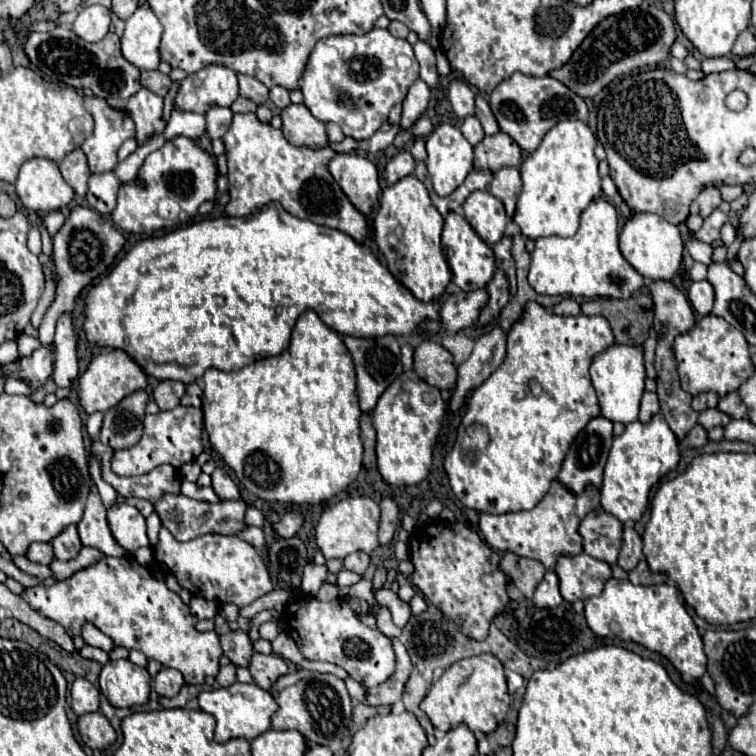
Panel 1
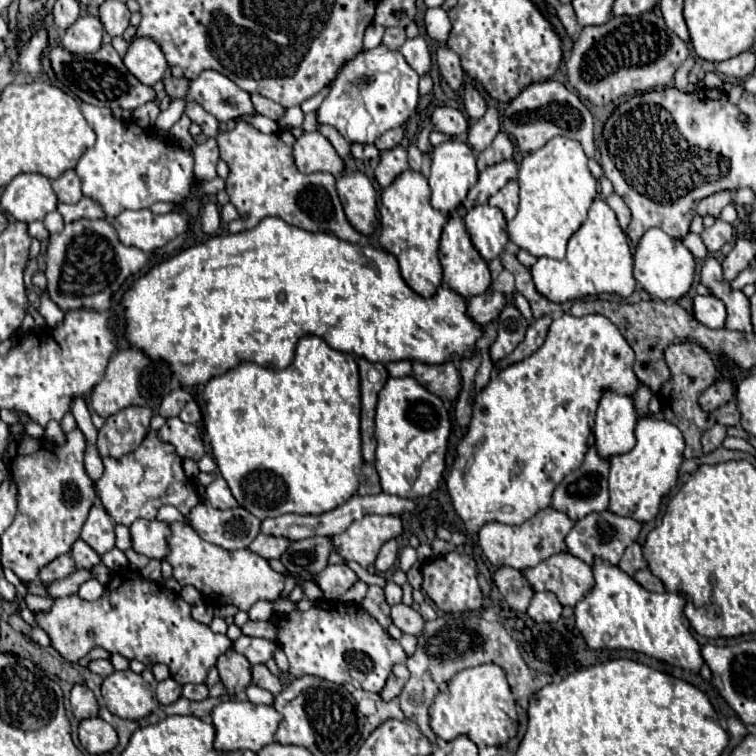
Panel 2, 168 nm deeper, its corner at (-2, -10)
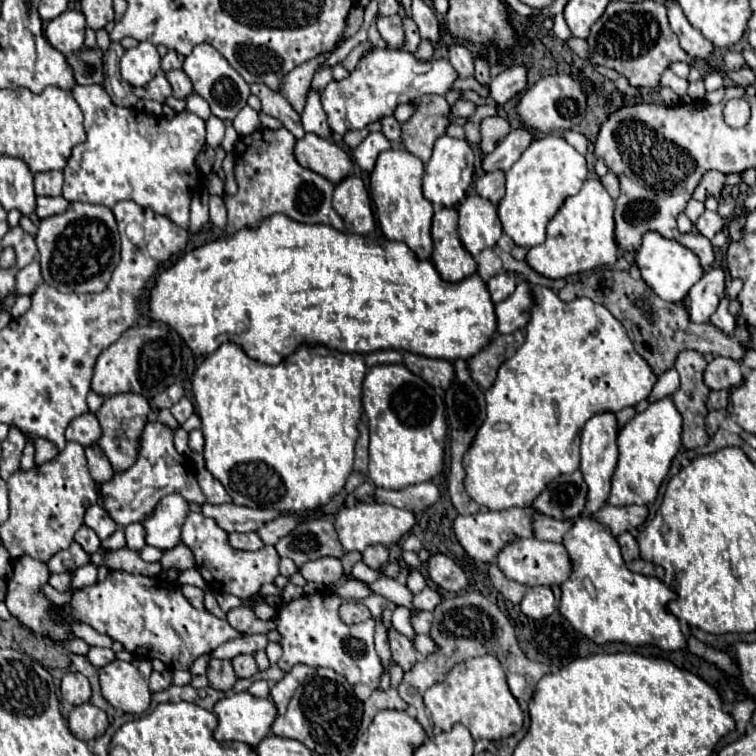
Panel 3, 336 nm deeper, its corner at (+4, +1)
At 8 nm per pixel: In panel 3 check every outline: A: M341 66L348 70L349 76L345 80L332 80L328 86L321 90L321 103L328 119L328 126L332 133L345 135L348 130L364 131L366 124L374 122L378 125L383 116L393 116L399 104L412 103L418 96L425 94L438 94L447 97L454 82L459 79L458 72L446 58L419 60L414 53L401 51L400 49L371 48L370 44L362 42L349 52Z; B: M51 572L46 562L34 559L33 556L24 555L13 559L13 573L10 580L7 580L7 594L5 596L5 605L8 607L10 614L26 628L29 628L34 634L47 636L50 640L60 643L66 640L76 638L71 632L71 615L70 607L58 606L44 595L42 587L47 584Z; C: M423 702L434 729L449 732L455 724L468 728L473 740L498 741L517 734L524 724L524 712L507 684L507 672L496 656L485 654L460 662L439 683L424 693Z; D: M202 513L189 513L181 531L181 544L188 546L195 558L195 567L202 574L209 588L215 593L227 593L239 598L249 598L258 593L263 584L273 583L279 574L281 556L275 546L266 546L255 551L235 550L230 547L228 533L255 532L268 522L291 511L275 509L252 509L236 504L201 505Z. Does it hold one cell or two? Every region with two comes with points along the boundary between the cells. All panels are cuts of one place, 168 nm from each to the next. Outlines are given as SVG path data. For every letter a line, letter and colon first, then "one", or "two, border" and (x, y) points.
A: two, border (369, 46), (358, 60), (349, 73)
B: one
C: one
D: two, border (202, 512), (214, 521), (227, 533)

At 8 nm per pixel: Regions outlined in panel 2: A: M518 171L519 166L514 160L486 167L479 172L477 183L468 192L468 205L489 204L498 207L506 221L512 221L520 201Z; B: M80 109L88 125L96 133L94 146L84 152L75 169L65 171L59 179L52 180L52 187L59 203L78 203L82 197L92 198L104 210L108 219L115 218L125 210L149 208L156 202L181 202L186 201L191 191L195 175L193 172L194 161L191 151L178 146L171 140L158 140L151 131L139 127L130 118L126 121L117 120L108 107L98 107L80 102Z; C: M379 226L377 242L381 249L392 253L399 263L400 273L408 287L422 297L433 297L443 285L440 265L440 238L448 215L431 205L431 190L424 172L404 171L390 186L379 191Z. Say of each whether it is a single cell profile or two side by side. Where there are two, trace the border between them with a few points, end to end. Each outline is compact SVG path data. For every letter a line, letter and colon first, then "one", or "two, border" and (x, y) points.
A: two, border (516, 179), (508, 180), (486, 201), (487, 203)
B: two, border (75, 169), (75, 173), (80, 179), (80, 190), (85, 196)
C: one

